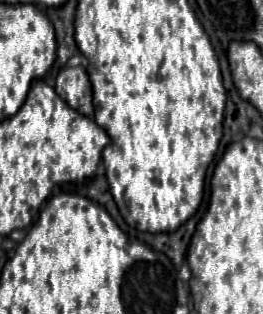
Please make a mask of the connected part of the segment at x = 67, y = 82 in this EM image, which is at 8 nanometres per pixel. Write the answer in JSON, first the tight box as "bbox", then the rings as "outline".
{"bbox":[55,66,93,116],"outline":[[[65,66],[55,78],[55,90],[73,110],[79,110],[85,116],[93,116],[91,82],[83,66]]]}

